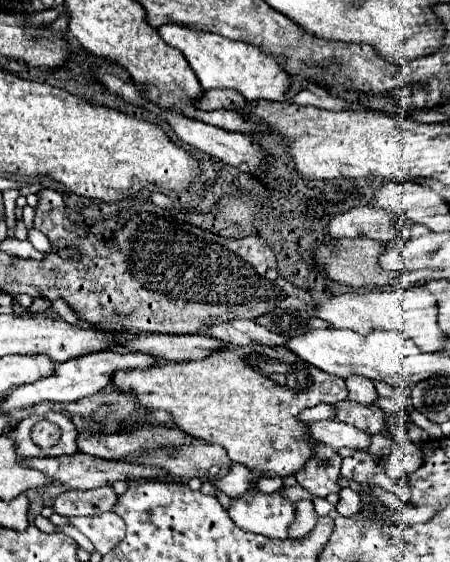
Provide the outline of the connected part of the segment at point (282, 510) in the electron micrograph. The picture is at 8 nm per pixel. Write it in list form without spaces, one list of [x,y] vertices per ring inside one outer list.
[[[246,492],[242,494],[238,500],[232,500],[230,506],[230,518],[234,520],[234,524],[238,528],[242,528],[244,532],[252,532],[252,534],[262,534],[268,538],[288,538],[288,526],[294,520],[294,504],[286,502],[278,492],[274,494],[262,494],[262,492]]]

